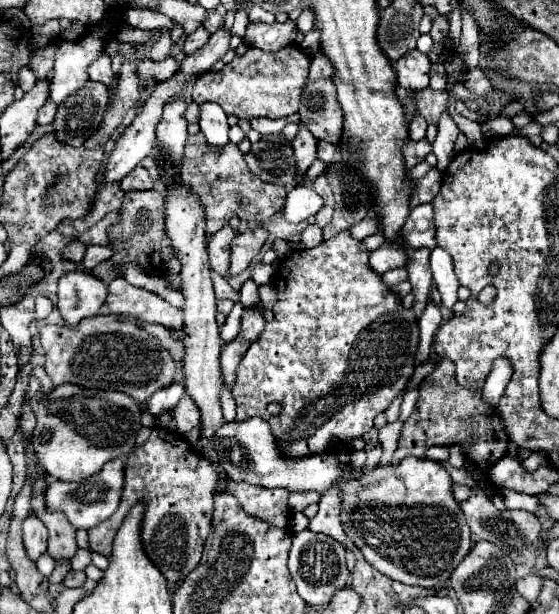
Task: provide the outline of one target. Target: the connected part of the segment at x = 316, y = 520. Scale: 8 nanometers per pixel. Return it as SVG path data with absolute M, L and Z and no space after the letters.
M341 482L325 490L325 494L319 500L319 512L309 520L309 530L327 534L333 540L345 544L347 536L343 532L339 514L341 514Z

